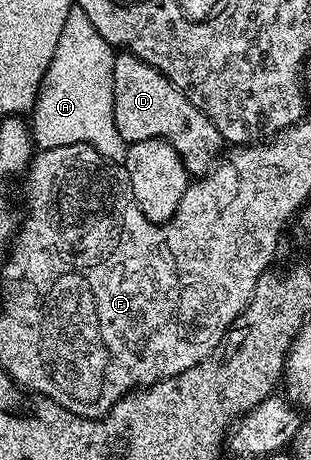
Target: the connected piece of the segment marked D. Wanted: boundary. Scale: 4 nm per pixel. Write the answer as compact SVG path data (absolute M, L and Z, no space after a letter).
M129 52L115 53L114 60L115 124L123 140L129 144L162 138L176 148L187 175L201 176L211 169L219 157L218 149L224 146L224 139L212 120L208 120L208 116L204 116L204 112L200 112L196 104L192 104L188 96L152 64Z

